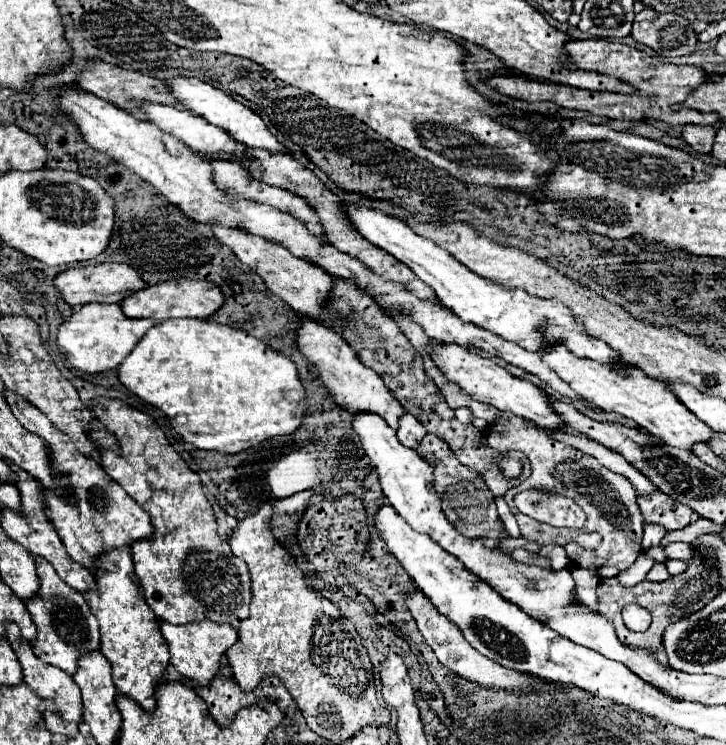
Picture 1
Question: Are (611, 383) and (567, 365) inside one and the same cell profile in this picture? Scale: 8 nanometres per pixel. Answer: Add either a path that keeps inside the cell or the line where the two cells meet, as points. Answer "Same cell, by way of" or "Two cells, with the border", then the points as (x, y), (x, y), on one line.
Same cell, by way of (589, 375)

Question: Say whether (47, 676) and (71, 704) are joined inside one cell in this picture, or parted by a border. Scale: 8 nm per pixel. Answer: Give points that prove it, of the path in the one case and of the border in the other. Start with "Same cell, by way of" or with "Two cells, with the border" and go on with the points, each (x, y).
Same cell, by way of (67, 683)

